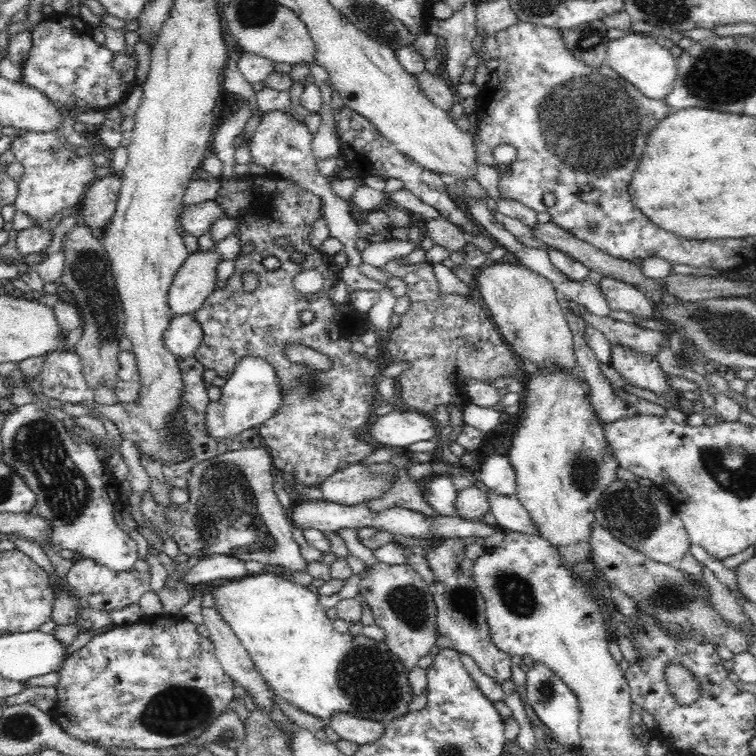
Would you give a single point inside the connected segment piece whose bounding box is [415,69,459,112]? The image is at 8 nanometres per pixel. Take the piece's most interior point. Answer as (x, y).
(439, 91)

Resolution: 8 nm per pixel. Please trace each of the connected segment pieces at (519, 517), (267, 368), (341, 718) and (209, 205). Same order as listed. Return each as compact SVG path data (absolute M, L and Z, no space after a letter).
M491 489L484 493L489 504L490 520L497 529L540 536L528 511L516 496L504 496Z
M252 356L242 358L222 386L221 398L209 403L205 421L209 436L220 440L232 438L248 428L257 429L277 415L277 410L283 406L283 402L280 379L274 367L263 358Z
M339 713L330 718L328 725L342 740L354 742L358 746L372 744L382 737L385 724L374 720L365 720L353 714Z
M210 200L201 204L182 206L178 217L186 234L199 237L208 234L210 226L218 218L227 216L218 202Z

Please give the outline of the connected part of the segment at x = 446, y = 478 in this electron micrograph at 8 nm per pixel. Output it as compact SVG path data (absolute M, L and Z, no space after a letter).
M431 475L423 479L423 498L438 514L457 516L455 512L456 490L451 475Z

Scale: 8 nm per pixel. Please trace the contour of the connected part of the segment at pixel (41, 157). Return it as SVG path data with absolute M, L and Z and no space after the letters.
M23 131L14 137L11 150L15 160L24 166L21 180L18 182L18 196L13 202L15 210L21 210L32 218L36 226L49 226L48 220L63 208L78 206L88 186L96 180L96 164L90 159L90 153L84 156L67 150L57 136L57 131Z

